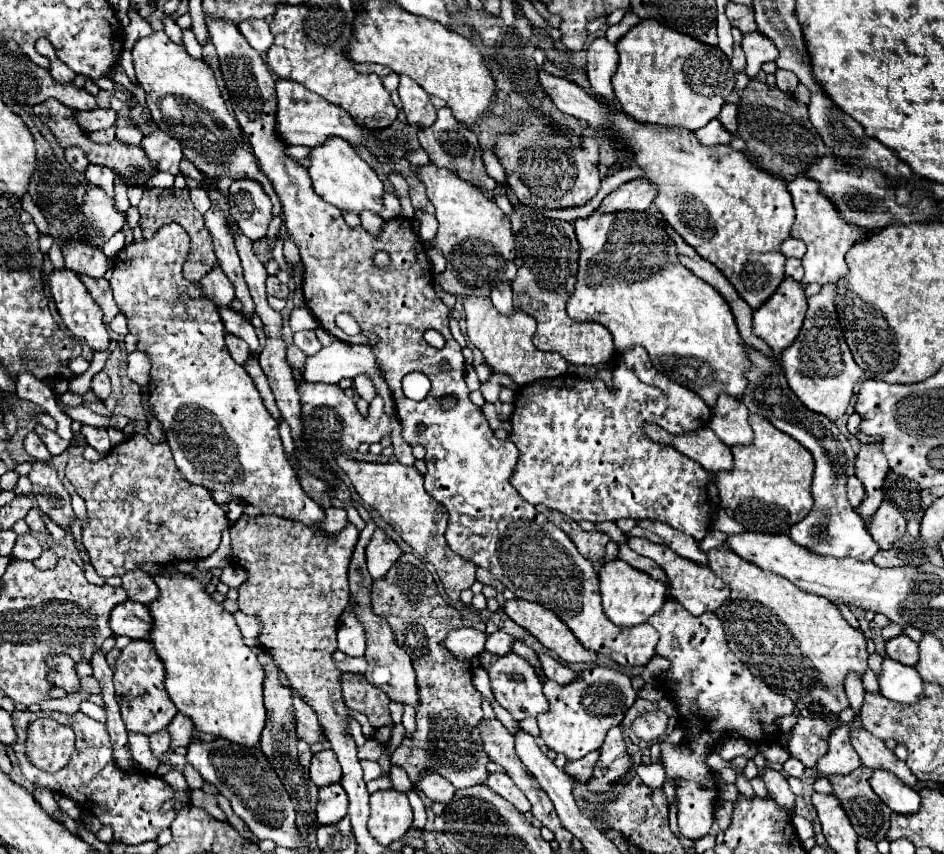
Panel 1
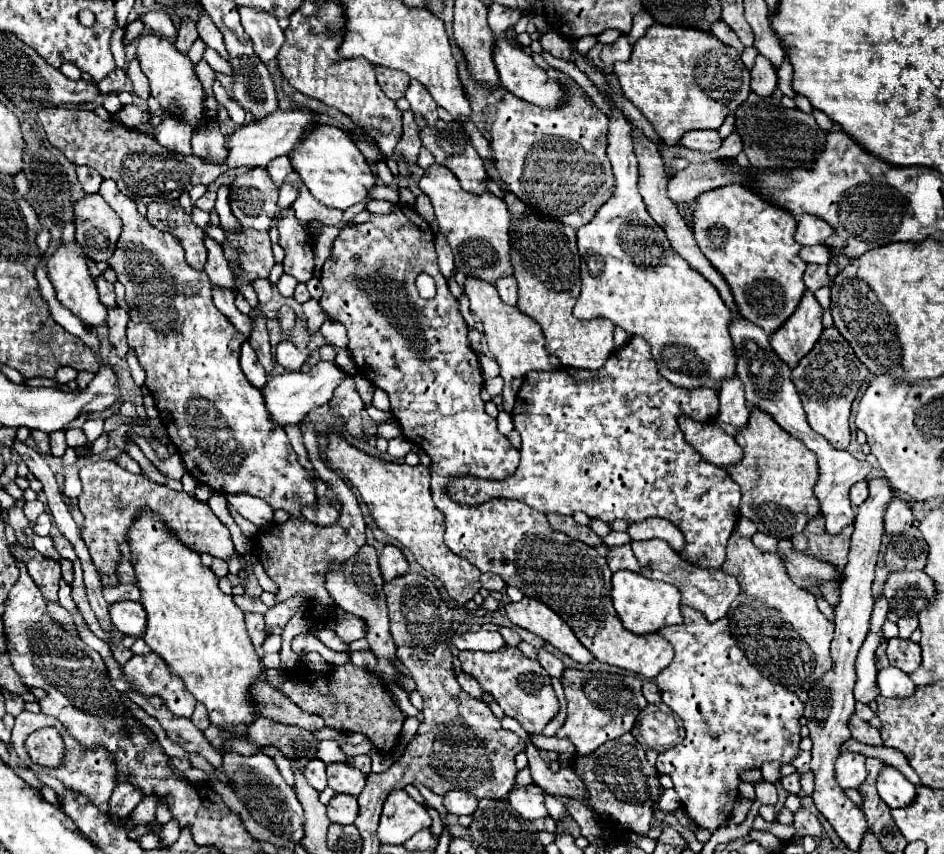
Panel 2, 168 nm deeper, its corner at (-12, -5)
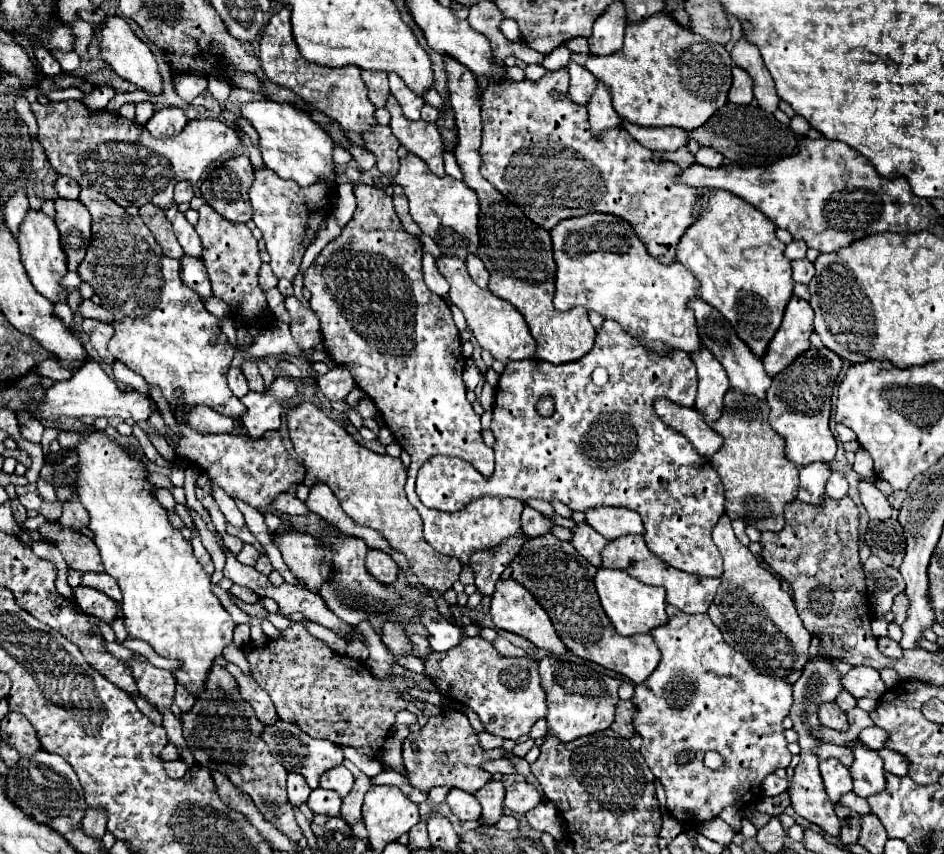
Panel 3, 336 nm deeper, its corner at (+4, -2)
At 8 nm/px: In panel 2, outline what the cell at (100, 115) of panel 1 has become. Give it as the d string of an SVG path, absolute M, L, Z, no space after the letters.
M132 103L132 105L124 107L124 113L122 113L122 111L120 111L120 113L114 113L114 119L116 119L118 123L124 123L126 127L136 127L136 125L142 123L142 121L148 121L150 115L144 113L144 111L140 111L140 109Z

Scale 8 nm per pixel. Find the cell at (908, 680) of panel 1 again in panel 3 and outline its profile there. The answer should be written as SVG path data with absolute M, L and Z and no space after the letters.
M856 666L842 676L842 686L858 700L858 698L882 698L886 692L886 686L878 674L878 670L872 670L868 666Z

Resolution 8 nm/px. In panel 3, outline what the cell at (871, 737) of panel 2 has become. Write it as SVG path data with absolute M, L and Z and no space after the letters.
M826 702L824 706L820 706L818 718L820 718L820 724L826 728L834 728L834 730L842 730L842 732L848 730L848 718L838 708L836 702Z

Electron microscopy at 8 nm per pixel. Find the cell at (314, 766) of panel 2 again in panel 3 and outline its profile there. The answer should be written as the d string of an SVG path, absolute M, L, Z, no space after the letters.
M290 774L288 776L288 798L290 798L290 804L300 808L302 804L308 802L308 796L310 796L310 788L304 782L304 778L298 778L298 774Z

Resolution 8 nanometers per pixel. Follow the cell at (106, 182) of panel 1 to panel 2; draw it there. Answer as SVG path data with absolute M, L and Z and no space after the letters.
M104 179L98 193L106 199L106 203L108 203L108 205L120 215L120 219L124 221L124 231L122 231L122 235L120 235L120 239L118 239L118 245L116 245L116 251L114 251L114 255L108 259L108 263L110 263L110 267L116 271L118 281L126 287L126 301L128 301L128 305L132 307L132 317L130 317L130 321L128 321L128 345L130 345L130 349L136 351L138 361L142 363L142 367L144 367L144 371L146 371L146 387L150 389L150 393L152 393L152 397L154 397L154 401L156 401L156 409L158 409L158 413L160 413L160 419L162 419L166 431L168 431L168 439L176 445L176 449L178 449L178 453L180 453L180 457L182 457L182 461L184 461L188 473L190 473L192 477L196 477L200 483L208 485L214 493L228 493L228 495L232 495L232 493L248 493L248 495L254 495L254 497L264 499L272 509L284 509L290 517L300 517L300 515L302 515L302 507L306 507L306 505L318 505L316 493L314 493L314 485L312 485L312 481L310 481L308 471L298 463L296 453L294 453L294 449L292 449L292 445L290 445L290 441L288 441L284 429L280 429L280 425L272 425L272 417L268 417L268 413L266 413L264 397L260 397L262 391L256 389L254 385L250 385L250 381L244 377L244 373L242 373L242 369L240 369L238 357L240 357L240 345L242 345L246 339L244 339L244 335L238 333L238 331L234 329L234 325L216 309L216 305L214 305L214 301L212 301L212 283L208 281L208 275L206 275L206 273L194 271L194 269L186 263L184 247L180 245L180 241L176 241L176 237L172 237L170 233L158 231L154 225L150 225L148 219L142 217L142 215L136 211L136 203L134 203L128 195L124 195L124 193L118 189L118 185L116 185L114 181Z

